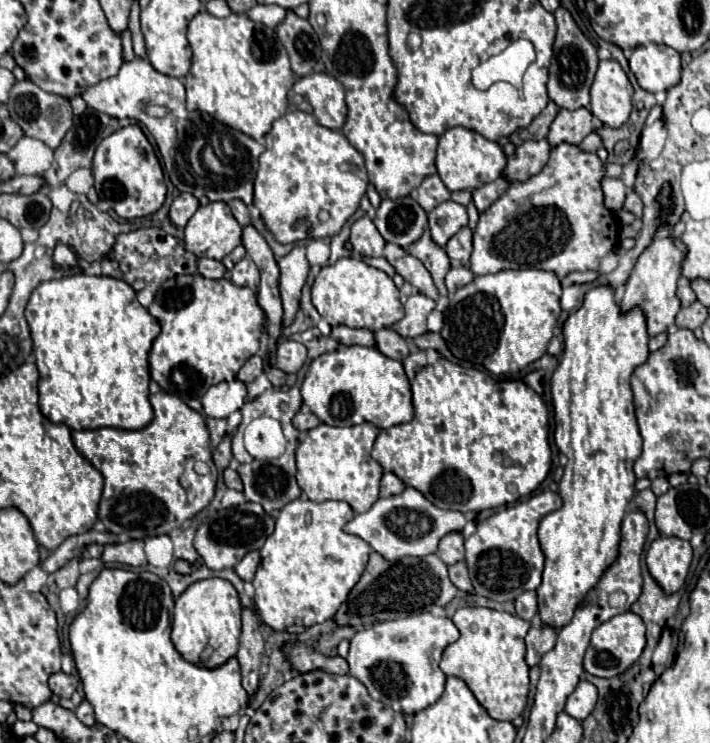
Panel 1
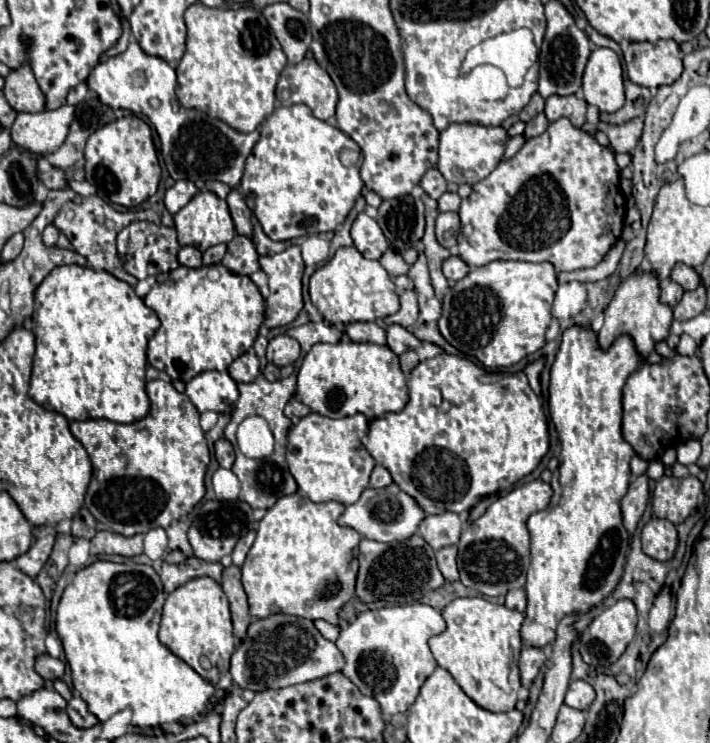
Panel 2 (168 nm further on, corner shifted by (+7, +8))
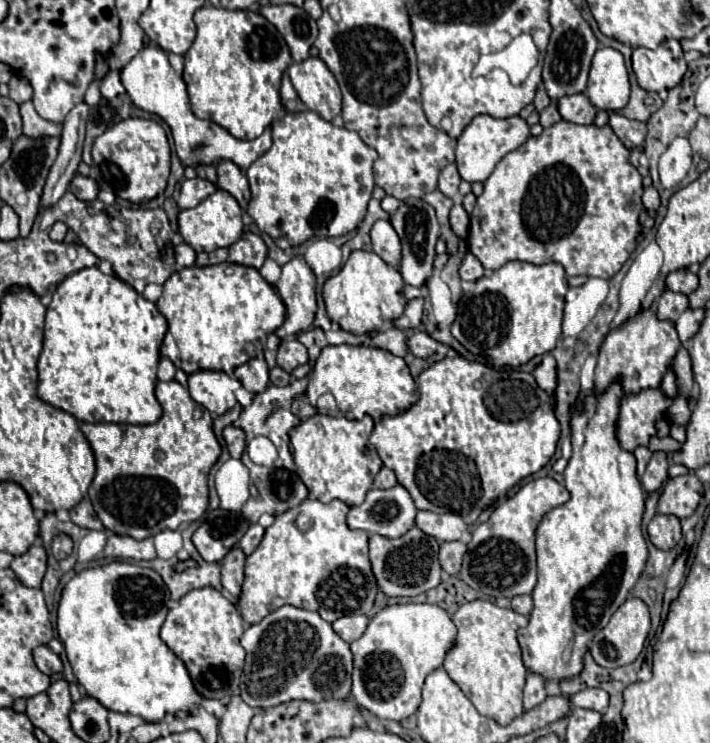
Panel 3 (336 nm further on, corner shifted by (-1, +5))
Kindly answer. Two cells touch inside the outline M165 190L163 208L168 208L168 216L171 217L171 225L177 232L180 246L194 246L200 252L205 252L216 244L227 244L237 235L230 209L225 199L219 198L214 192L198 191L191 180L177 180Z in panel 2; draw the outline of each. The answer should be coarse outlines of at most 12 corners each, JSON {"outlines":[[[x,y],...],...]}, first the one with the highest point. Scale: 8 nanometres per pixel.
{"outlines":[[[191,180],[165,190],[163,208],[172,217],[198,193]],[[198,191],[172,215],[180,246],[203,253],[237,235],[227,202]]]}

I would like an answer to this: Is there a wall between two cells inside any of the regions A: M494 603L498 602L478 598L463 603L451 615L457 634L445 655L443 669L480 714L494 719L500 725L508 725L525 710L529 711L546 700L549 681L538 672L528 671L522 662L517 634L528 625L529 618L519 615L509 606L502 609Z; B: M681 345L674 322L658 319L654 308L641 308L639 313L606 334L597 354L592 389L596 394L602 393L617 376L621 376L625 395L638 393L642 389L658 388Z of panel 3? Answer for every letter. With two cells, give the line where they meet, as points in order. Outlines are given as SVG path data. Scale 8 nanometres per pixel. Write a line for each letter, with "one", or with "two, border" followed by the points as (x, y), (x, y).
A: two, border (529, 671), (525, 676), (525, 683), (522, 689), (522, 706), (525, 709)
B: one

